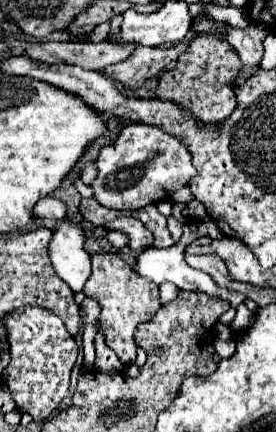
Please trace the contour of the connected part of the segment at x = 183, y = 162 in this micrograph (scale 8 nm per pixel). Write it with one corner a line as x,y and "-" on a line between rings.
142,123
126,125
114,143
102,147
96,159
96,169
98,175
90,185
94,191
92,199
102,207
118,211
142,209
150,203
158,203
170,197
176,189
188,185
188,181
196,175
192,157
178,139
158,127

